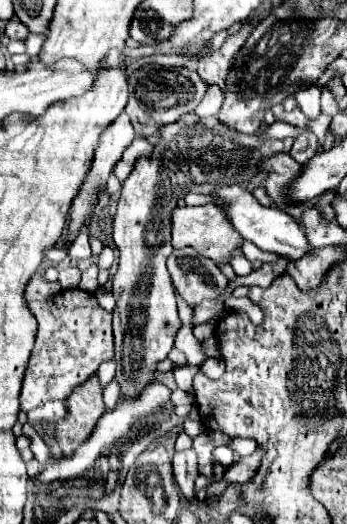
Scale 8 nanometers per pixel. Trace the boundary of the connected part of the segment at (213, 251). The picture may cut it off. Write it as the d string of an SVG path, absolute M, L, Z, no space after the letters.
M206 203L206 205L198 205L198 207L176 207L172 211L172 247L174 249L182 249L182 247L194 247L198 253L204 253L204 257L210 257L212 261L230 261L230 251L234 247L242 245L242 237L240 233L236 233L236 229L232 229L232 225L228 225L228 217L224 217L220 213L220 209L216 209L216 205Z

